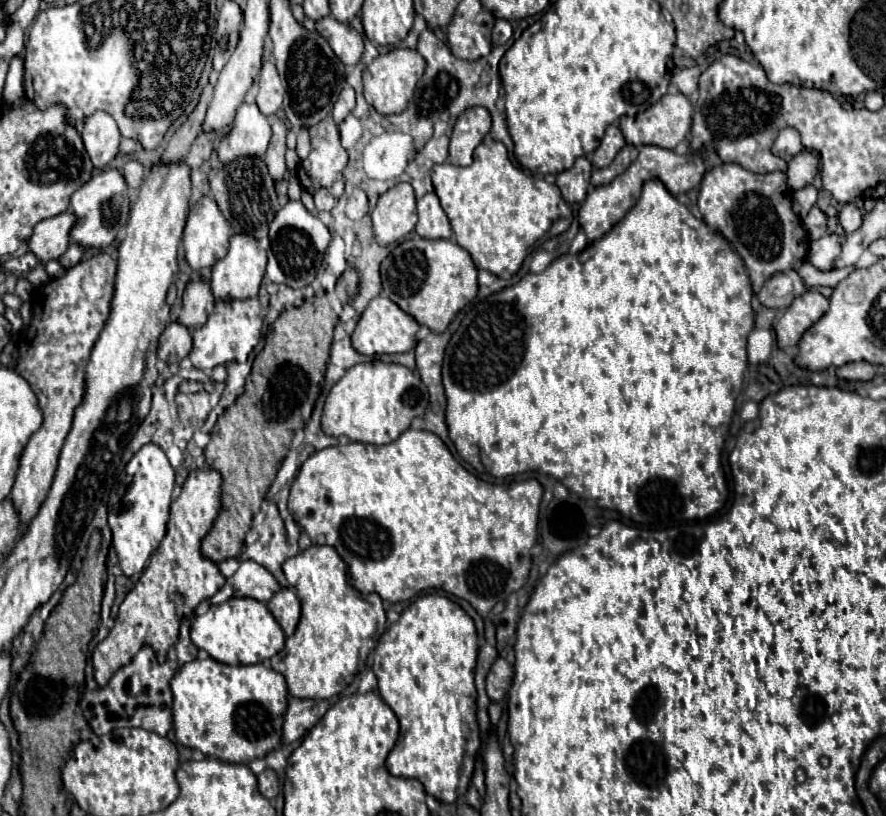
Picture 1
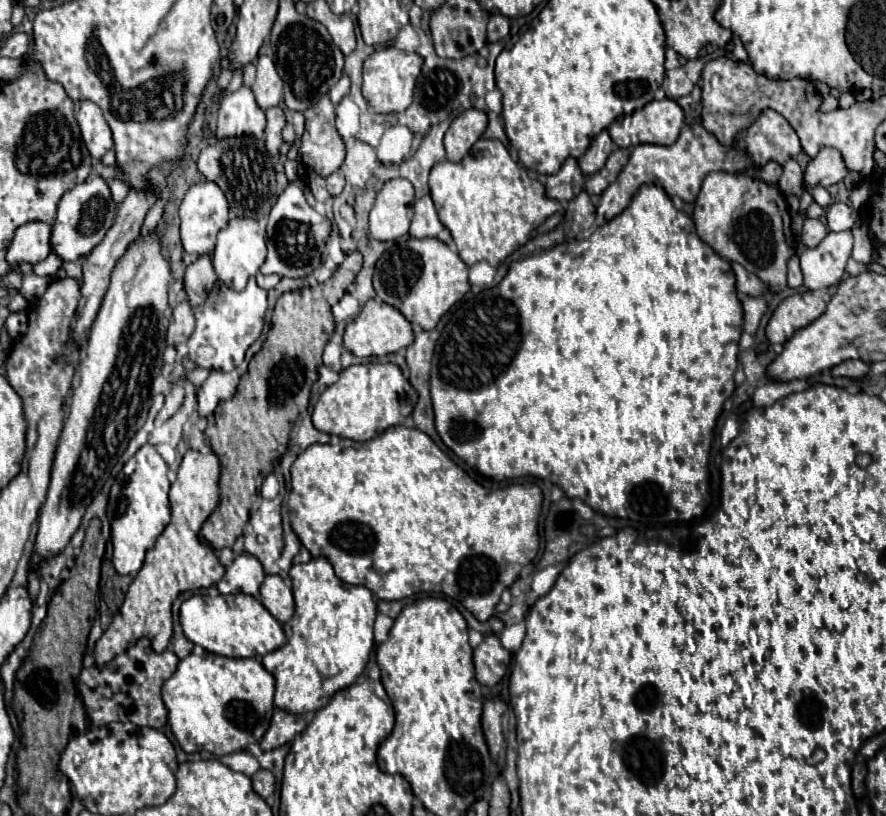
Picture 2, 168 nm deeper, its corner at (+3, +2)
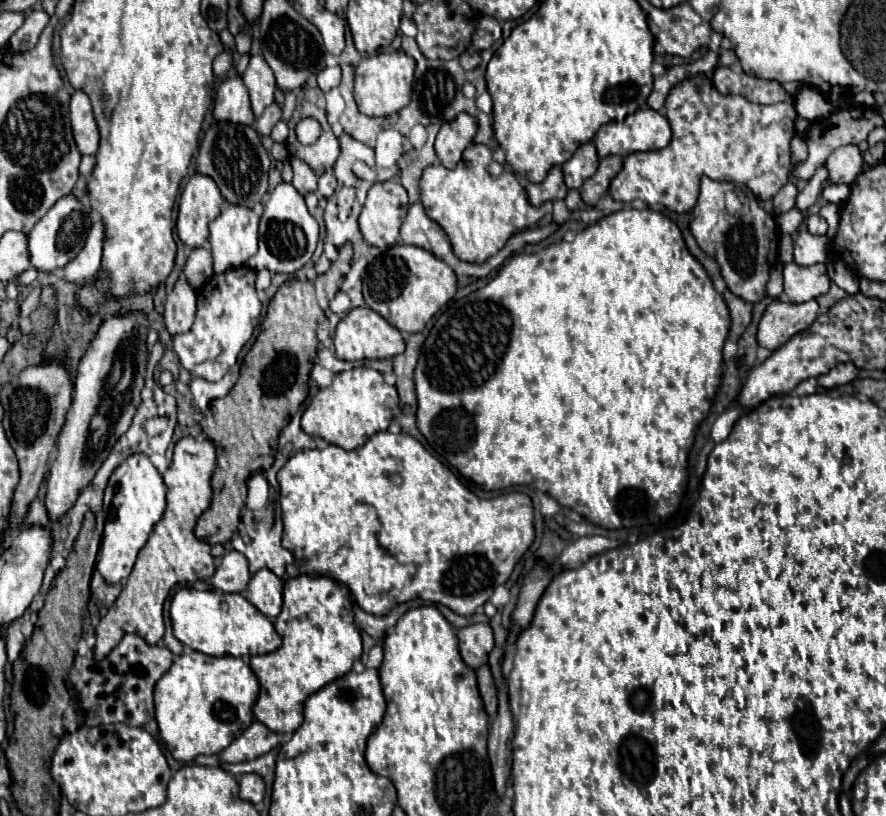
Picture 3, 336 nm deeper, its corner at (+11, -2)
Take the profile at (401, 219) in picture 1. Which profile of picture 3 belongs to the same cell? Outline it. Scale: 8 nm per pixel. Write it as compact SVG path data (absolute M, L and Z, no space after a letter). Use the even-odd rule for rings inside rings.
M398 181L374 183L360 213L360 231L368 245L386 249L398 239L408 211L408 193Z

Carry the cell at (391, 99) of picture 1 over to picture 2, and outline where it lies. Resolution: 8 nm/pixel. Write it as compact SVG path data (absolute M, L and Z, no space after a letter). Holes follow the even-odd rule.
M384 47L380 51L374 51L364 61L364 83L362 83L362 95L372 105L376 113L400 113L406 111L412 103L414 85L422 69L422 57L418 53L406 53L398 47Z

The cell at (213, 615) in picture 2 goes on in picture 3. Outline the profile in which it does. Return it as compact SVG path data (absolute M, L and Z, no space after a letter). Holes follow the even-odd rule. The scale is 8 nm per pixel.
M180 589L170 607L174 635L182 645L192 647L204 655L212 657L244 657L244 655L266 655L280 647L282 639L276 633L272 621L262 615L250 601L240 593L222 593L222 591L196 591Z

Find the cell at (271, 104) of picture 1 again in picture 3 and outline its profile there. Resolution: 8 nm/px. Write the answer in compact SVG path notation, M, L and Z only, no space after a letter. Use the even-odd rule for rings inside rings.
M252 55L248 69L242 75L242 81L250 93L250 103L252 111L256 117L262 115L262 111L274 101L274 91L276 91L276 81L274 73L268 67L266 59L262 55Z

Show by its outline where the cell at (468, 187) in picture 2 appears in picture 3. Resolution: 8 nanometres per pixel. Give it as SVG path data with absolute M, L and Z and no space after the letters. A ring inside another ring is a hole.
M470 145L464 151L464 157L454 171L442 165L426 167L420 181L422 181L420 202L426 209L426 215L446 231L452 243L454 255L460 261L468 261L468 263L484 263L486 259L496 255L514 233L534 227L540 221L540 215L546 215L546 209L548 209L548 207L532 207L528 203L526 189L518 183L516 175L512 171L502 169L502 165L492 159L492 151L486 145Z

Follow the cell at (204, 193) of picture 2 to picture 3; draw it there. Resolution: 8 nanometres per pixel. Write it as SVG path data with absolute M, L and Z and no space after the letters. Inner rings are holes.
M194 175L186 183L180 203L176 233L188 247L202 247L208 241L208 223L220 215L224 199L212 179Z

